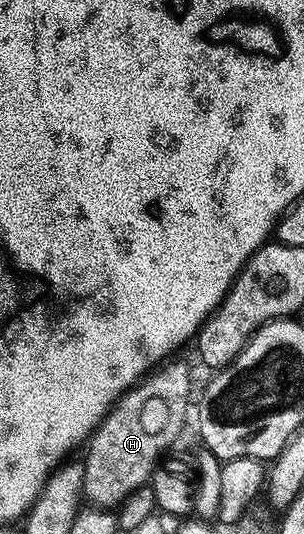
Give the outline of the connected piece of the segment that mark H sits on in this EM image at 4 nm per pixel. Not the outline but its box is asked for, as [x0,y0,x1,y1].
[82,357,193,510]

